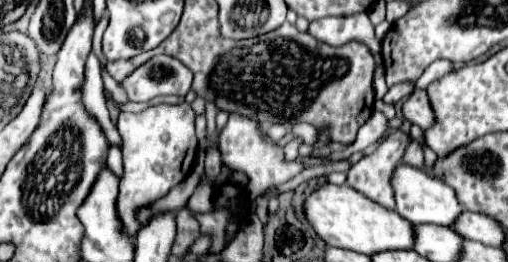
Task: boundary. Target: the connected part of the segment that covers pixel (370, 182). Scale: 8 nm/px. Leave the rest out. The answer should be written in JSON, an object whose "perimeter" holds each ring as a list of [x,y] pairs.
{"perimeter":[[[397,131],[389,135],[373,153],[365,155],[351,167],[351,171],[347,173],[349,187],[393,211],[395,199],[389,181],[393,169],[401,163],[407,145],[409,137],[405,133]]]}

